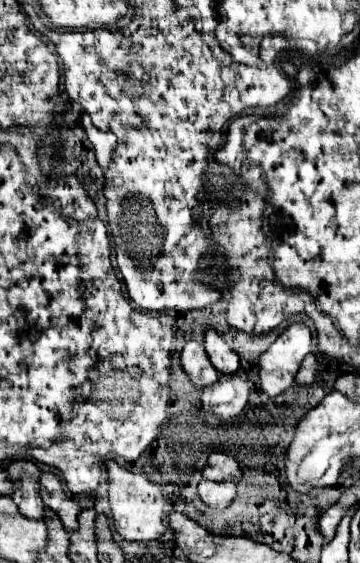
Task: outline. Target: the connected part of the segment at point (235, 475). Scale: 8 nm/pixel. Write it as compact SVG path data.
M214 450L208 458L206 468L202 470L204 480L210 482L240 482L242 480L242 468L236 462L234 456L222 450Z

